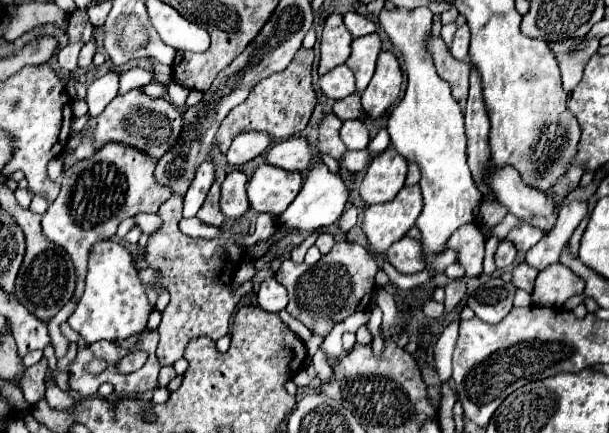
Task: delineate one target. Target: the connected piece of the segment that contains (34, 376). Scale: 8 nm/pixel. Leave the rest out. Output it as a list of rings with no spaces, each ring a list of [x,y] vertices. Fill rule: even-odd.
[[[42,359],[40,363],[28,367],[24,377],[20,379],[20,383],[16,383],[22,389],[26,401],[32,405],[44,395],[44,373],[46,373],[46,369],[48,369],[48,363],[46,363],[46,359]]]

